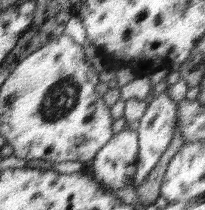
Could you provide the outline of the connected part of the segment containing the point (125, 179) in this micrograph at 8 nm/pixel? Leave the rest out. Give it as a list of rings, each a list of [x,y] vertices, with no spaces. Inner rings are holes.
[[[128,125],[114,135],[88,164],[87,171],[113,191],[131,184],[137,169],[139,140],[137,131]]]

